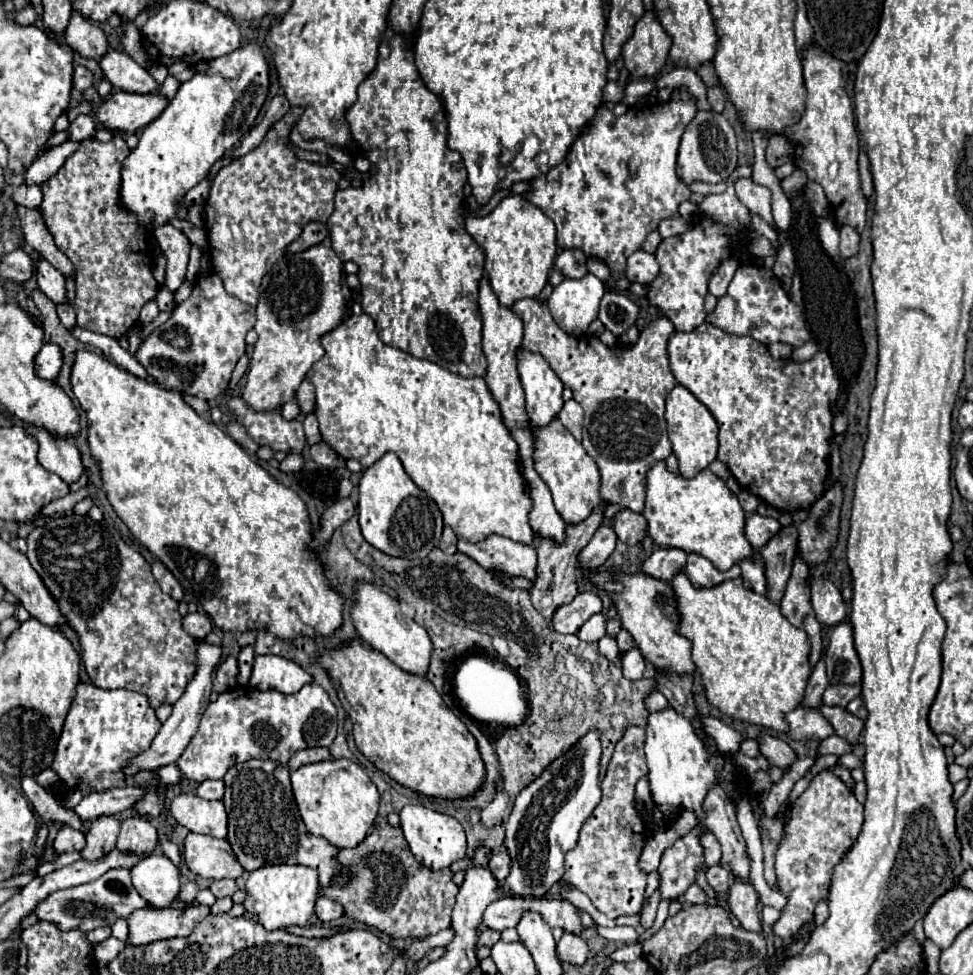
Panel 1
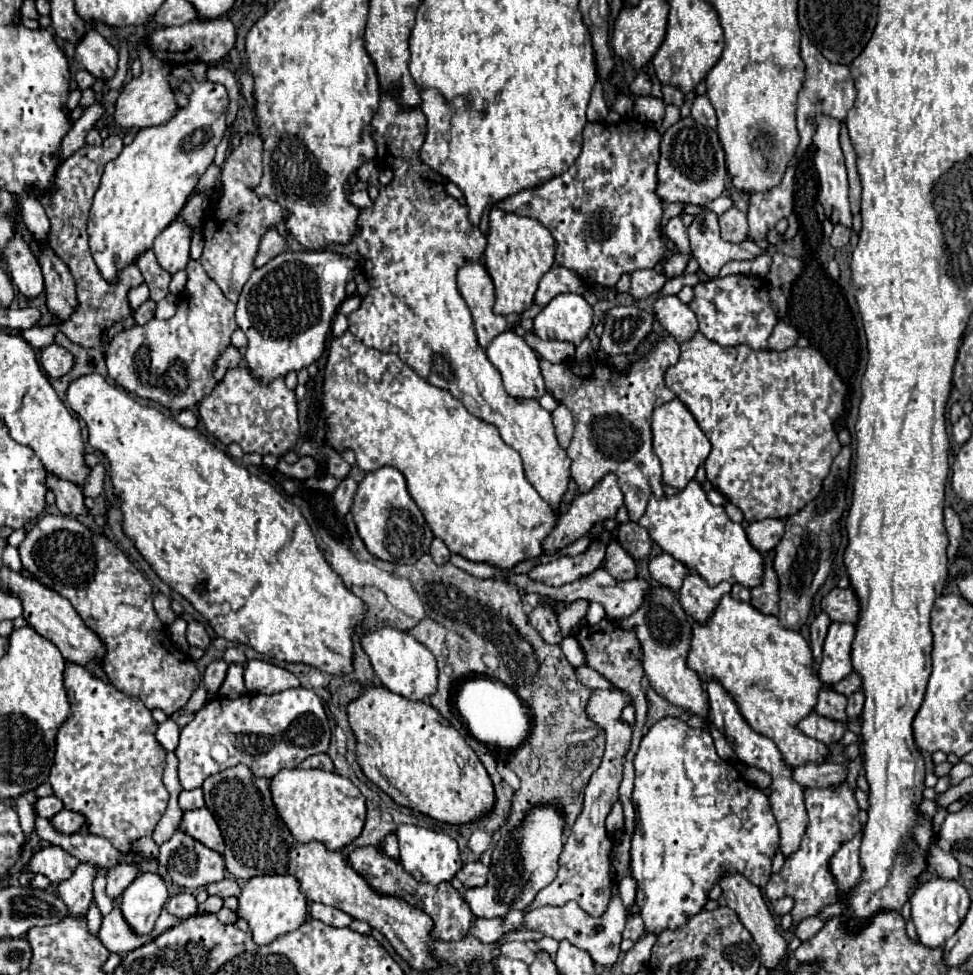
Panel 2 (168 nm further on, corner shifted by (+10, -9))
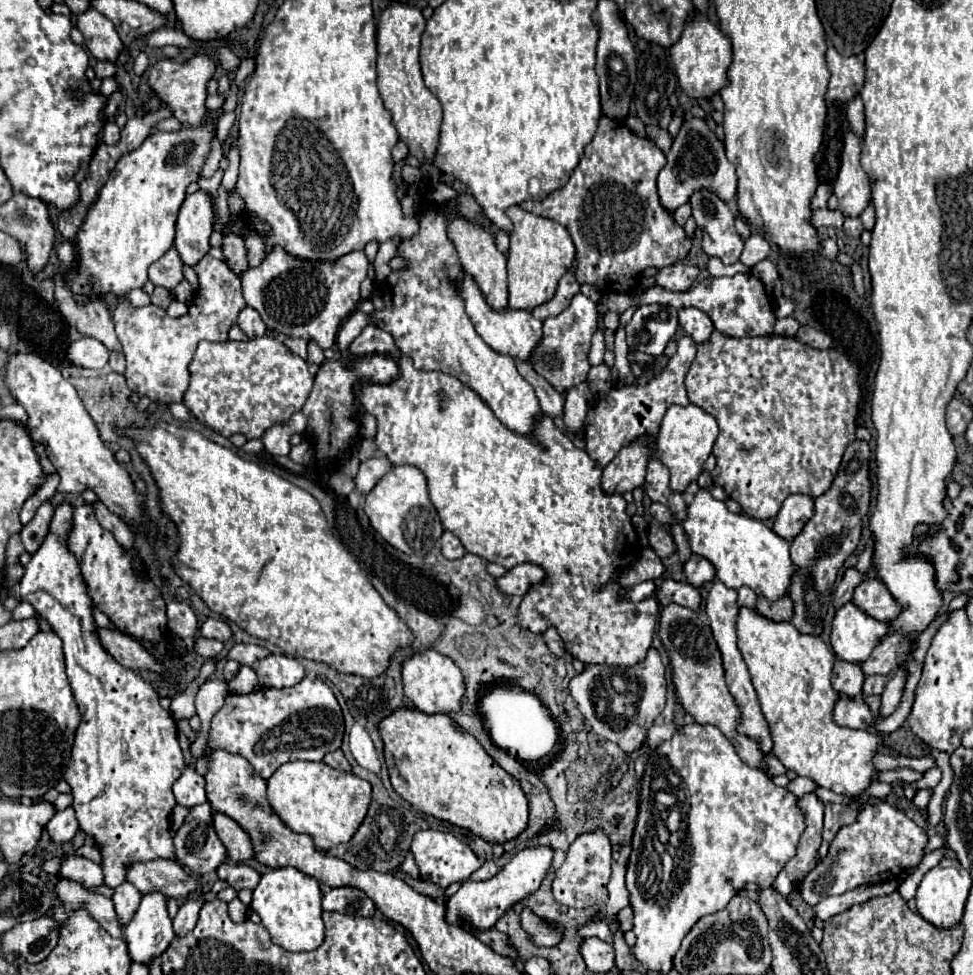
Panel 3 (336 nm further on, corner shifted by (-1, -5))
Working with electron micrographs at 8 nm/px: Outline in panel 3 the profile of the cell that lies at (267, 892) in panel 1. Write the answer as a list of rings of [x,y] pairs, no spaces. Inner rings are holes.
[[[279,867],[265,873],[253,891],[251,909],[259,913],[261,923],[271,933],[273,943],[287,951],[313,951],[325,939],[319,881],[305,875],[303,871],[297,871],[295,867]]]

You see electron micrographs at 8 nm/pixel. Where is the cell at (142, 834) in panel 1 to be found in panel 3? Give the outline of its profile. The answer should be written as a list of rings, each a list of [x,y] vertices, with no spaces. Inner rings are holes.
[[[123,883],[115,889],[113,895],[113,903],[115,903],[115,911],[119,917],[119,923],[125,925],[129,923],[129,919],[133,919],[133,913],[137,911],[139,903],[141,903],[141,893],[131,885],[131,883]]]

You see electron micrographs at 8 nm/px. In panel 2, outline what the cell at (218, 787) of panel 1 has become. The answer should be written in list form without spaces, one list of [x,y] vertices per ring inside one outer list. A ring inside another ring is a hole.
[[[192,789],[192,791],[182,791],[180,793],[180,809],[188,811],[188,809],[200,809],[204,805],[204,793],[202,789]]]

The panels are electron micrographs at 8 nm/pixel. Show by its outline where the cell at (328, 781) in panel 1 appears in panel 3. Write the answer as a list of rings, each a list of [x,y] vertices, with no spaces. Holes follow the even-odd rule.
[[[289,761],[267,779],[267,797],[273,813],[291,831],[309,835],[319,851],[329,851],[339,843],[347,843],[363,823],[371,801],[371,785],[365,779],[337,771],[323,761]]]

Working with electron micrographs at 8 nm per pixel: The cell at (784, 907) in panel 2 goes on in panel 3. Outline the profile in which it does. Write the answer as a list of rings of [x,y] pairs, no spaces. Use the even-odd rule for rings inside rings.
[[[889,803],[869,805],[859,811],[851,825],[837,831],[825,859],[805,877],[799,885],[799,893],[809,905],[817,905],[829,895],[841,895],[861,885],[897,879],[905,869],[921,863],[925,843],[927,833],[903,809]]]

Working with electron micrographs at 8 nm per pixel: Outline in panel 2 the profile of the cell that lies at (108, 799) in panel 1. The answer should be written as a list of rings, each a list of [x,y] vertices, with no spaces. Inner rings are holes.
[[[62,809],[58,815],[54,815],[52,819],[52,825],[62,831],[62,833],[78,833],[86,827],[86,817],[80,815],[80,813],[74,813],[74,811],[68,811],[68,809]]]

